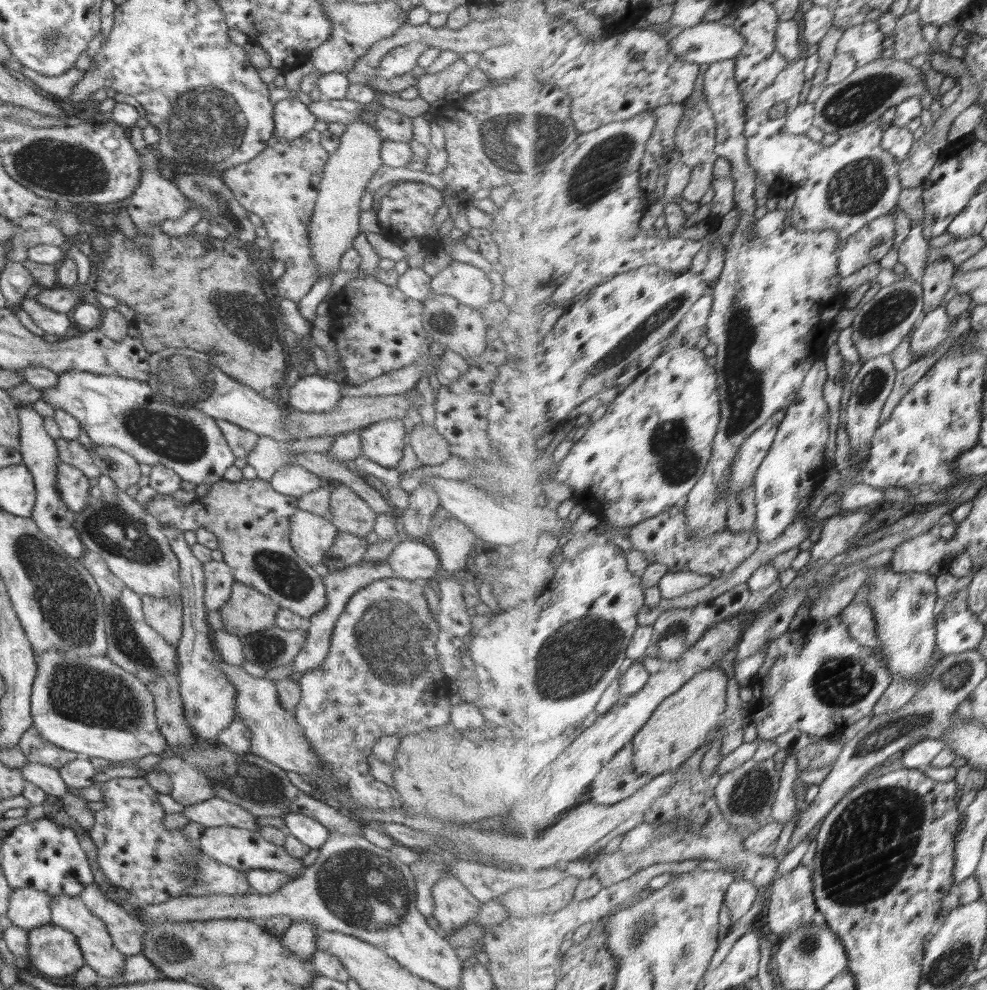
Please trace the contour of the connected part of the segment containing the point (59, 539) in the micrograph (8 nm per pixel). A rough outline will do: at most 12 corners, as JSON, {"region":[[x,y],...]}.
{"region":[[30,404],[18,406],[17,452],[32,473],[31,519],[72,558],[84,544],[58,492],[56,442]]}

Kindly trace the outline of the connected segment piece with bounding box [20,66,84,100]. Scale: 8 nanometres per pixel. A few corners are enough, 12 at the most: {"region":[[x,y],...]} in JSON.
{"region":[[75,66],[64,74],[42,76],[31,68],[20,72],[38,90],[56,100],[66,98],[82,79],[84,71]]}

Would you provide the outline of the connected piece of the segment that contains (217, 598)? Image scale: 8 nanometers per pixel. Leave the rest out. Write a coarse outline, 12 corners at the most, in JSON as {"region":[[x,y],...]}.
{"region":[[224,561],[203,563],[208,612],[230,599],[234,576]]}

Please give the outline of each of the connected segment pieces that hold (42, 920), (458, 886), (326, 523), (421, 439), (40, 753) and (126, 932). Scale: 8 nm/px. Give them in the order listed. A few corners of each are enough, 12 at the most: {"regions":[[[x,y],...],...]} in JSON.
{"regions":[[[12,889],[6,916],[27,932],[52,920],[50,896]],[[454,876],[432,887],[444,937],[477,919],[480,902]],[[296,509],[290,546],[312,567],[324,564],[338,530]],[[416,424],[410,444],[420,466],[450,459],[448,441],[432,425]],[[33,726],[19,746],[28,762],[56,769],[81,757],[44,740]],[[95,882],[79,896],[122,956],[142,952],[142,922]]]}

